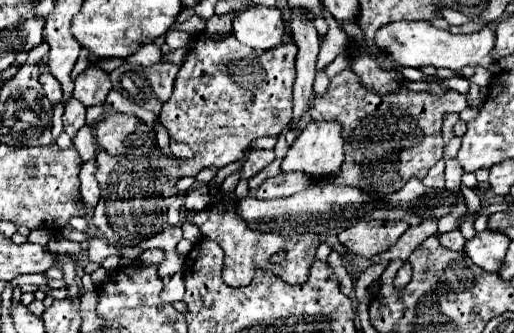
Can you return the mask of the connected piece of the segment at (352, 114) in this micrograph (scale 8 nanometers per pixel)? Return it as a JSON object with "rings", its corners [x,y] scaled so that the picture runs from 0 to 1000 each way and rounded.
{"rings":[[[665,213],[642,237],[638,279],[611,291],[603,321],[607,357],[654,357],[665,375],[665,411],[673,423],[673,483],[658,526],[661,556],[689,556],[696,568],[716,568],[743,592],[743,580],[763,580],[778,568],[794,532],[809,526],[825,538],[837,502],[860,471],[860,357],[875,333],[899,333],[911,321],[911,285],[872,273],[848,291],[833,273],[774,273],[759,285],[720,279],[696,231],[681,213]]]}

